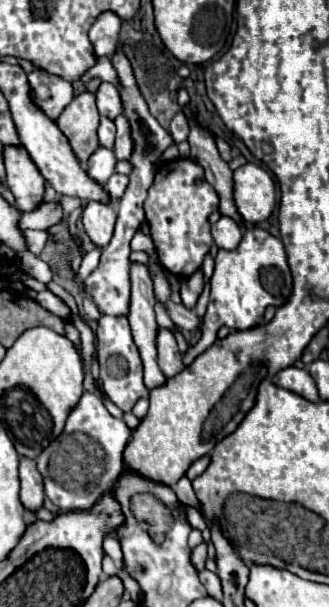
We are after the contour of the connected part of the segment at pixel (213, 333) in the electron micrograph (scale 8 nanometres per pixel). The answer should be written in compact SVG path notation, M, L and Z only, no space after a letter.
M249 228L243 234L241 244L235 250L219 250L215 256L215 272L209 280L211 286L211 296L209 296L209 306L207 306L207 314L203 318L203 336L201 340L187 350L187 354L183 356L185 366L189 366L201 352L205 352L215 340L217 340L217 330L221 326L229 326L231 330L247 330L253 326L259 326L263 322L263 312L269 304L279 306L281 302L287 300L287 296L291 294L291 272L287 266L287 256L283 250L283 242L275 236L271 236L267 230L263 228Z

